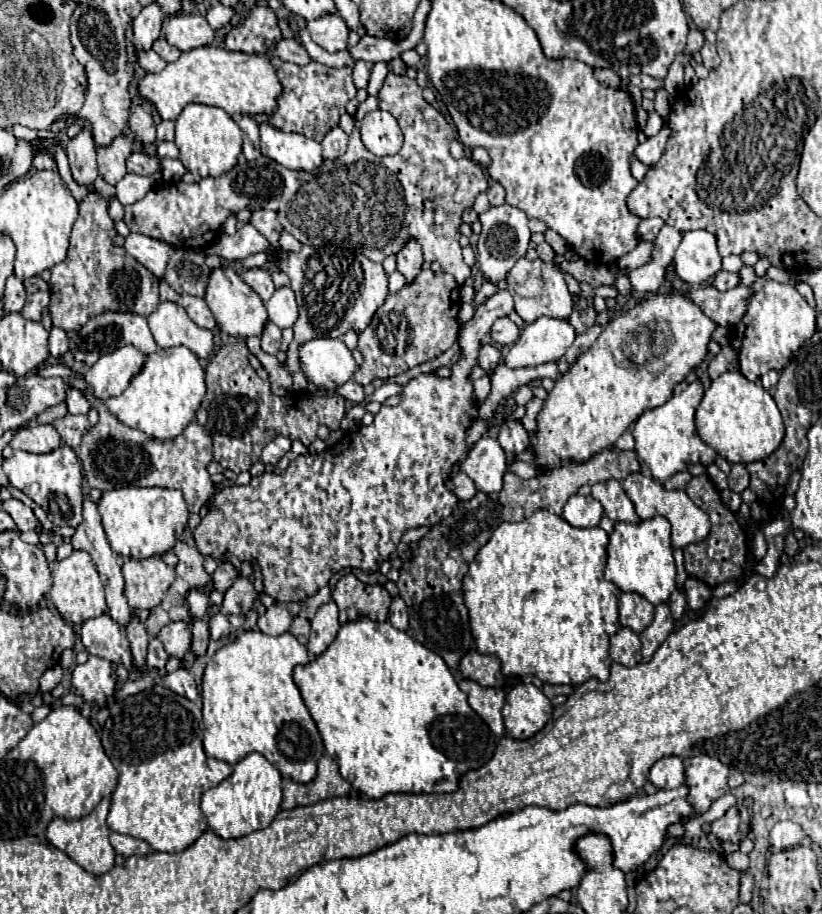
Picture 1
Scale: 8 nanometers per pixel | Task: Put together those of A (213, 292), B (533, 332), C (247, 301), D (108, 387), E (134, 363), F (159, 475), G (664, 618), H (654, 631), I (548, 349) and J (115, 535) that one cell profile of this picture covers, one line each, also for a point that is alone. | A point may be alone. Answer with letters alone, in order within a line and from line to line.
A C
B I
D E
F
G H
J

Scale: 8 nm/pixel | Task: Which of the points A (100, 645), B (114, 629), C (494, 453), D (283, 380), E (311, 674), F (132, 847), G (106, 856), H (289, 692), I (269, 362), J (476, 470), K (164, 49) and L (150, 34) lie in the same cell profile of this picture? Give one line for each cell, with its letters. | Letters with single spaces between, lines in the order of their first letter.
A B
C J
D I
E
F
G
H
K
L

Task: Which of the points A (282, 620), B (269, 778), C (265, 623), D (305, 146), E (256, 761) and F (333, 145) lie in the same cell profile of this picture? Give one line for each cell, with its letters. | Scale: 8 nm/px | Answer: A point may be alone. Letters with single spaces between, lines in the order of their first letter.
A C
B E
D
F

